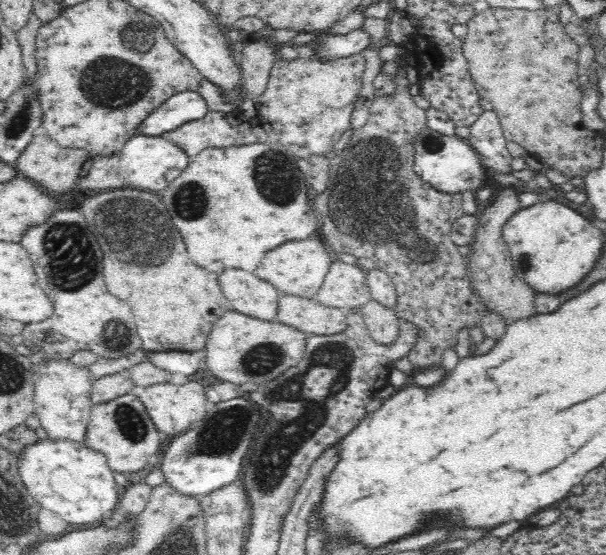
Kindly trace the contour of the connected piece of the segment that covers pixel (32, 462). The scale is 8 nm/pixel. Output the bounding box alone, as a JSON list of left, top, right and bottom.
[19,437,119,527]

